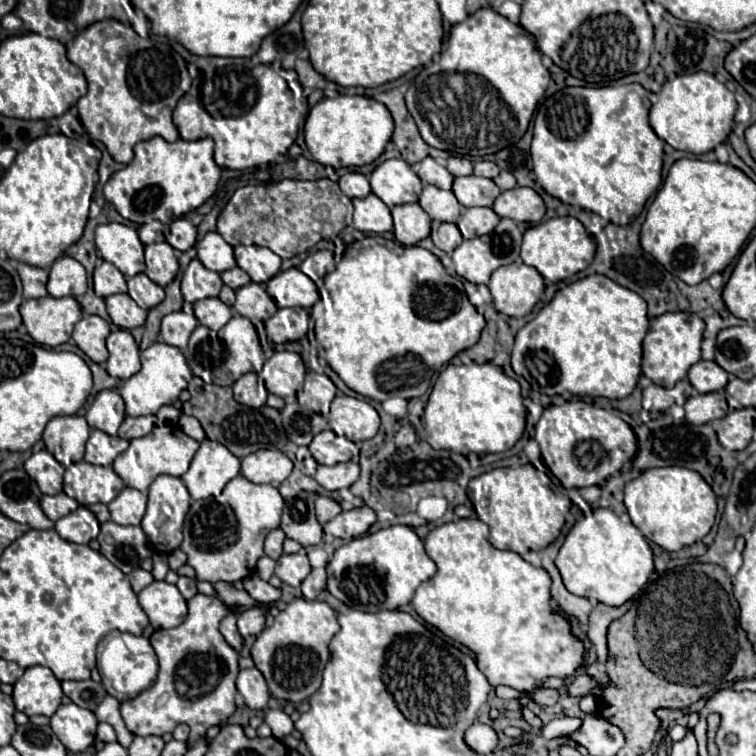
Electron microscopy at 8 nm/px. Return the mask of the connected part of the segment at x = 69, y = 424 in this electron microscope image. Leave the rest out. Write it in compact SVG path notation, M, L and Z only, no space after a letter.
M59 415L53 417L45 431L45 449L65 467L83 459L85 443L89 439L89 425L79 415Z

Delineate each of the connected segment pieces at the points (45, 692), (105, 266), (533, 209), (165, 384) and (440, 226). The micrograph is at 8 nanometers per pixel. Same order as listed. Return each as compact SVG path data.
M29 667L23 677L13 685L15 709L25 715L47 715L51 717L61 705L61 683L47 667Z
M101 261L95 267L93 281L95 281L95 293L99 297L109 297L115 293L127 293L127 283L125 283L123 273L107 261Z
M515 187L495 199L493 211L517 223L539 223L545 215L545 203L531 187Z
M153 343L151 347L141 351L141 365L141 371L127 379L119 389L119 395L125 401L127 415L131 417L153 415L159 411L159 407L173 405L179 399L179 393L187 387L193 377L183 353L177 347L169 347L167 343Z
M437 221L433 223L431 239L433 239L435 247L445 251L447 255L451 255L455 251L455 247L463 241L457 225L453 225L453 223L437 223Z

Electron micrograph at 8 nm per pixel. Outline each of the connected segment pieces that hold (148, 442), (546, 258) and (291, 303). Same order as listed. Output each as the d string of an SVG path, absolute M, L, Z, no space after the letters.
M158 419L155 421L155 427L149 431L149 435L133 439L129 443L129 449L123 451L115 461L113 461L113 469L115 473L123 479L123 483L127 487L135 487L139 491L147 491L147 487L153 483L153 479L157 475L173 475L173 477L181 477L195 453L199 449L199 443L195 439L191 439L189 435L185 435L180 427L173 427L168 423L161 423Z
M553 217L539 225L529 227L523 234L521 259L525 265L535 267L543 279L557 283L579 271L583 271L595 255L595 243L587 235L585 227L575 217Z
M295 267L279 271L267 283L267 293L277 303L277 307L311 309L319 301L315 283L307 275L301 275L301 271Z

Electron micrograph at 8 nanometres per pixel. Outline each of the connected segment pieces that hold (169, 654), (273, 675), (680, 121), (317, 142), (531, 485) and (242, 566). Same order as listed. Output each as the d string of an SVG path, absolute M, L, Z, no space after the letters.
M201 593L187 603L189 615L181 625L163 631L157 629L151 635L151 645L159 659L157 681L135 699L121 703L121 717L133 735L163 735L171 733L177 725L187 723L191 727L187 745L193 745L209 727L225 723L235 711L239 655L225 643L219 631L221 621L235 609L227 607L217 597Z
M293 599L289 607L275 617L275 623L257 635L251 647L251 657L267 679L271 697L293 703L307 701L321 687L321 675L329 661L329 643L337 631L337 613L327 603Z
M705 71L679 75L673 81L665 81L657 97L657 103L649 111L649 123L653 131L671 147L701 155L713 151L719 143L727 141L733 129L737 101L735 95L715 79L715 75Z
M340 94L333 99L321 99L309 111L305 121L305 140L301 130L295 143L303 150L303 156L333 169L361 167L373 163L383 151L393 133L393 117L389 109L369 97Z
M531 463L483 473L471 479L466 493L477 517L489 525L491 545L515 553L549 547L559 537L561 527L565 525L565 515L572 505L569 497L559 493L551 479Z
M243 475L231 479L215 503L209 505L207 499L191 501L181 551L187 555L187 565L195 569L195 579L233 583L251 575L263 557L263 539L269 531L279 529L283 505L285 501L277 487L255 485Z

